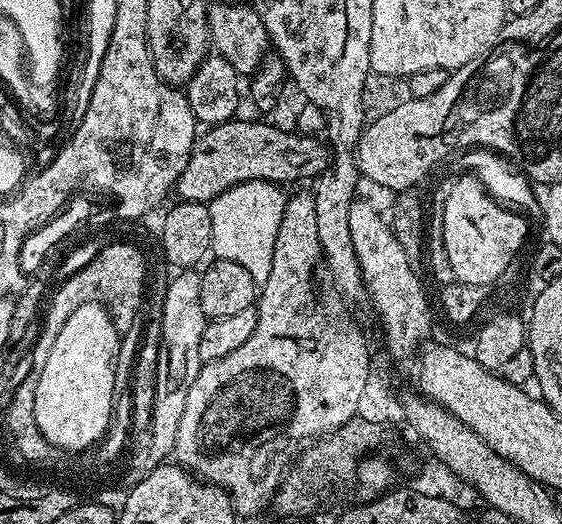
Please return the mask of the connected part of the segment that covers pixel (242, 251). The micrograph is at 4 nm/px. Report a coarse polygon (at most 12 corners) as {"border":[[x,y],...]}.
{"border":[[243,182],[207,203],[211,253],[270,276],[286,194]]}

